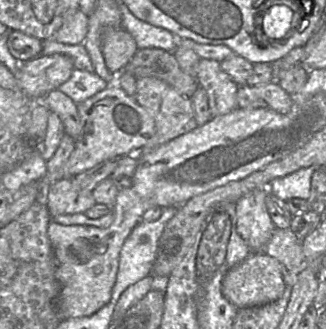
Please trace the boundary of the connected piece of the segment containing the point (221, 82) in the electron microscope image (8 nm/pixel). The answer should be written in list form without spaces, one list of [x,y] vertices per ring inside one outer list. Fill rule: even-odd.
[[[201,58],[195,78],[198,85],[207,92],[212,117],[224,115],[239,108],[237,91],[240,86],[222,71],[220,62]]]

